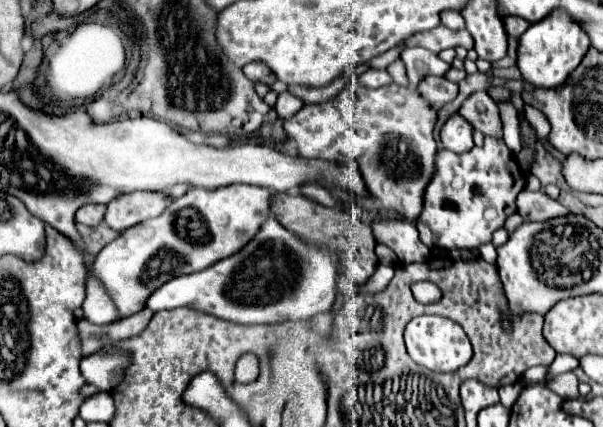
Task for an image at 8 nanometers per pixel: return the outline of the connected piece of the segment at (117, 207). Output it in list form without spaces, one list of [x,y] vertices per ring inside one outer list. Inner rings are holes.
[[[158,192],[122,194],[108,204],[104,222],[116,232],[124,232],[126,228],[132,228],[138,222],[156,218],[158,214],[164,212],[166,206],[168,198]]]

